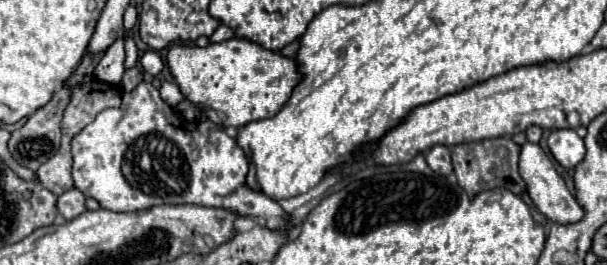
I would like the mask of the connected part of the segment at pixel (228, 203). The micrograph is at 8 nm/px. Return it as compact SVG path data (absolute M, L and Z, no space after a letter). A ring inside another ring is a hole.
M140 82L132 94L122 96L118 108L102 110L92 124L88 124L72 140L74 156L74 186L86 196L100 202L102 208L112 212L134 212L142 208L152 208L158 204L198 204L228 208L246 218L266 220L266 226L272 230L288 228L288 214L264 192L254 190L246 184L248 158L238 148L238 142L224 132L224 126L214 124L212 120L204 122L184 122L178 118L162 98L158 88L152 84Z

